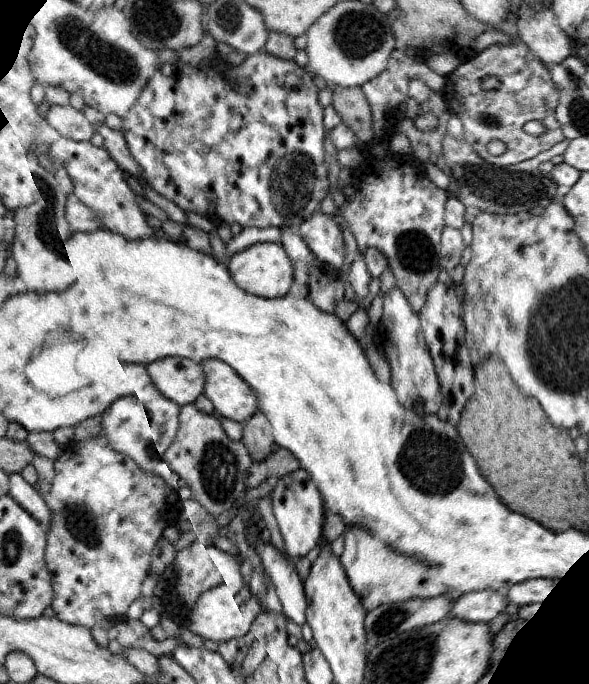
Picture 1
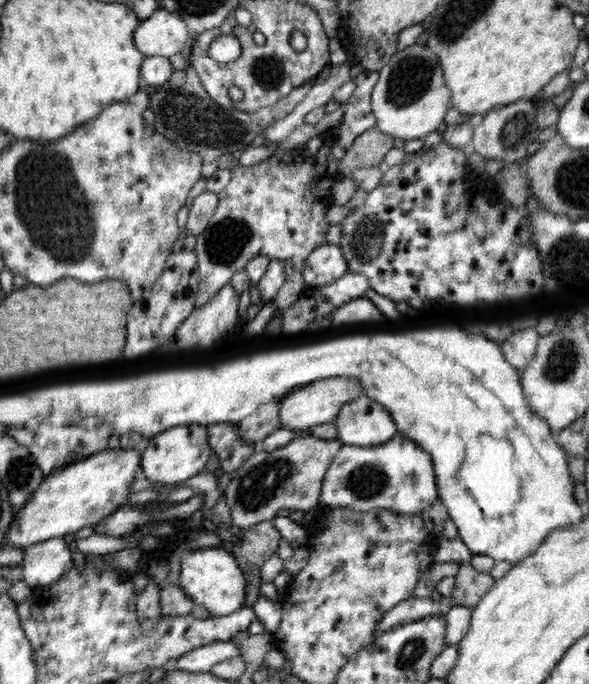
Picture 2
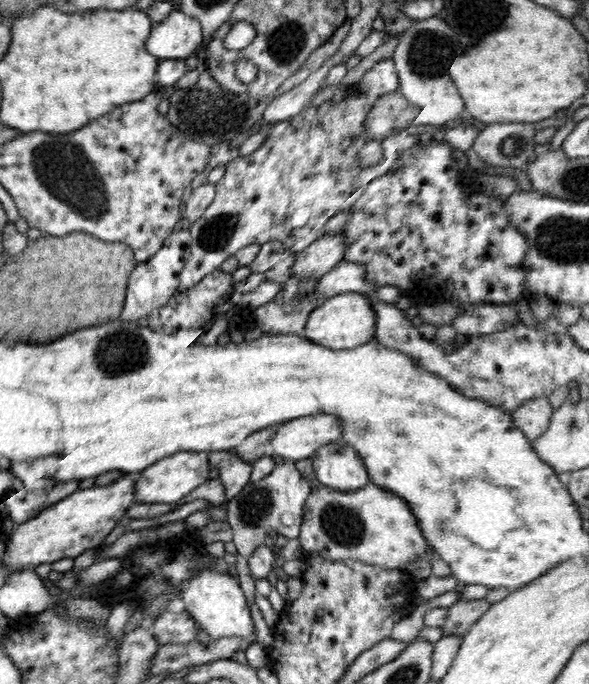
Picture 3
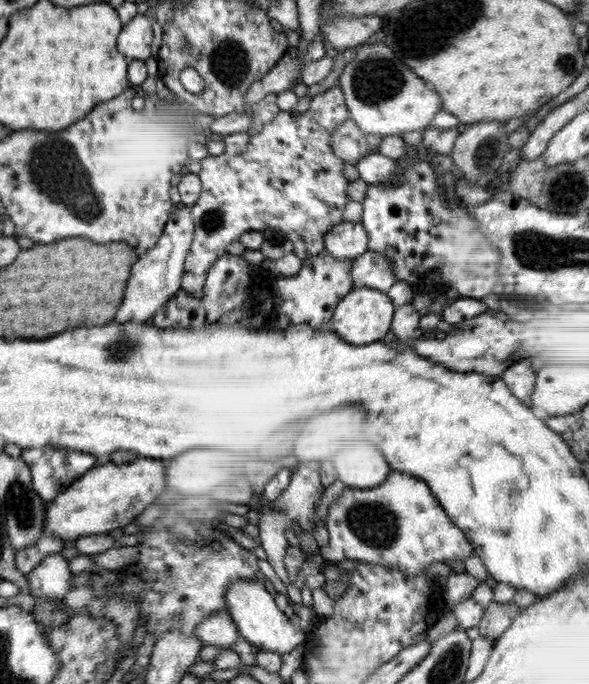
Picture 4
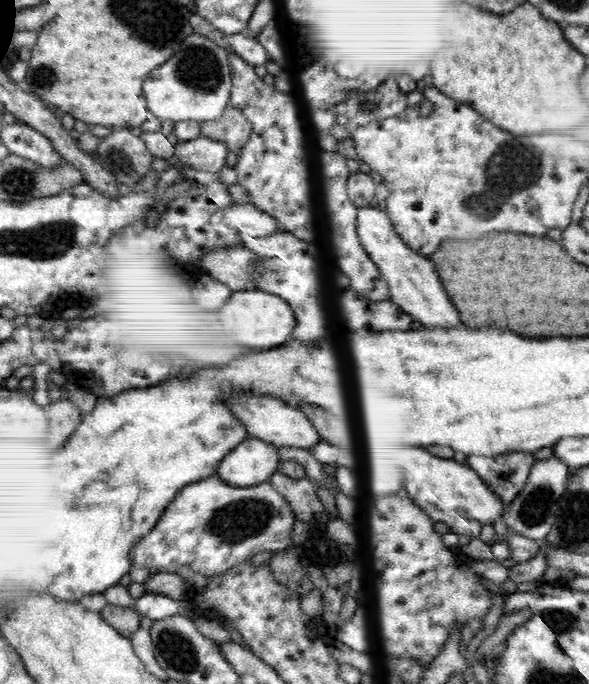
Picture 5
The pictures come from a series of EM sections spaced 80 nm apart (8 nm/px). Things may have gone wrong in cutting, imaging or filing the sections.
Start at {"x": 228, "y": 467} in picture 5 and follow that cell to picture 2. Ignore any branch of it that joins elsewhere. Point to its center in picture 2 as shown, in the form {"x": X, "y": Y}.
{"x": 364, "y": 422}

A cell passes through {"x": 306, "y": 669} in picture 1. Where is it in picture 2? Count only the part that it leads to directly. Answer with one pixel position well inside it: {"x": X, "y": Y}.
{"x": 47, "y": 563}

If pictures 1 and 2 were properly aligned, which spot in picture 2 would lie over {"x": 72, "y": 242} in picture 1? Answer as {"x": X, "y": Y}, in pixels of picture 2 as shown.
{"x": 508, "y": 378}

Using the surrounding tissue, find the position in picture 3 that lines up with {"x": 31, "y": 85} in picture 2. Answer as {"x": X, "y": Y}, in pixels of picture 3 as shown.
{"x": 42, "y": 91}

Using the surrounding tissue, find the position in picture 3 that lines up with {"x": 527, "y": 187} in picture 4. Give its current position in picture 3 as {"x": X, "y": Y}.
{"x": 546, "y": 179}

